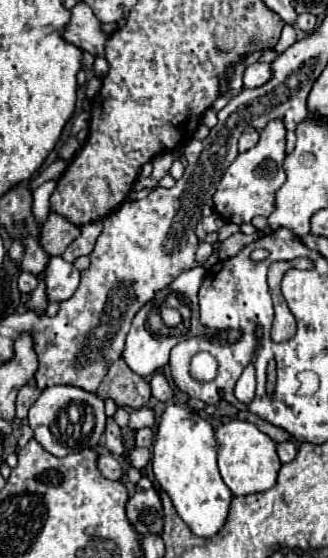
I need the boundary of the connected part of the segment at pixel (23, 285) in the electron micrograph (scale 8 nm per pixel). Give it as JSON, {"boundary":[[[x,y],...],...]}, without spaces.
{"boundary":[[[22,273],[18,279],[18,289],[23,294],[29,294],[30,291],[34,291],[36,289],[36,279],[38,277],[34,277],[34,275],[30,275],[30,273]]]}

